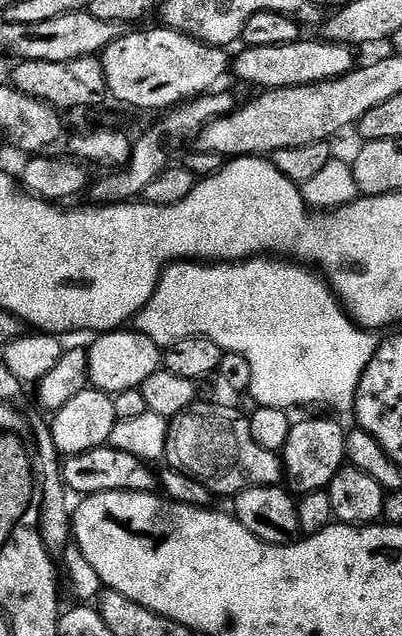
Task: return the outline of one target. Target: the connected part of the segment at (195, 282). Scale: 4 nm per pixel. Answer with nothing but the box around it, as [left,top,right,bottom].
[133,257,380,409]

